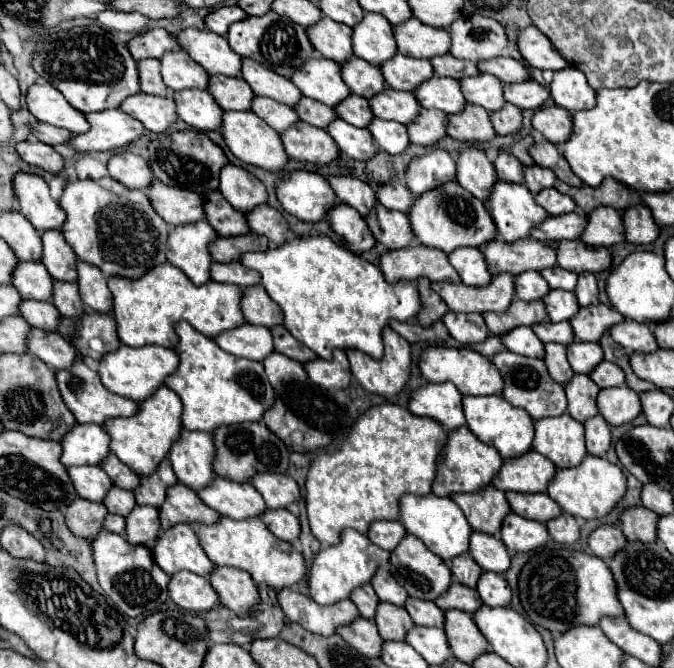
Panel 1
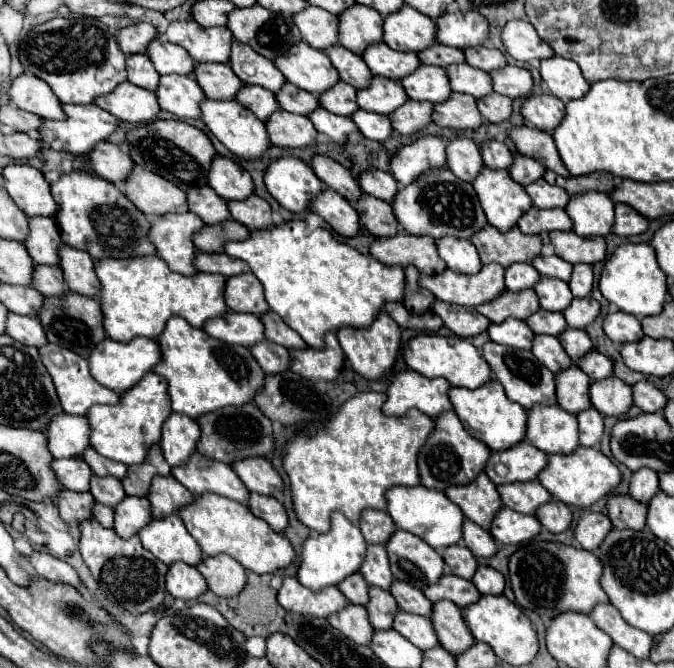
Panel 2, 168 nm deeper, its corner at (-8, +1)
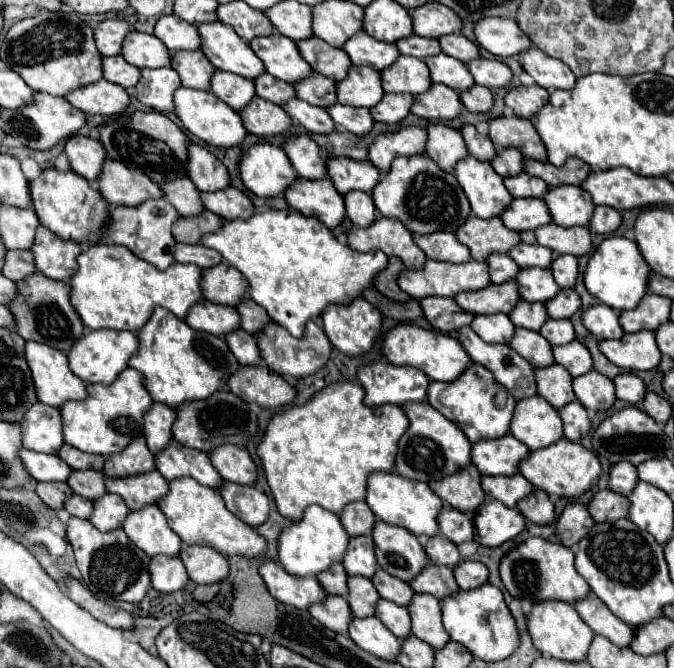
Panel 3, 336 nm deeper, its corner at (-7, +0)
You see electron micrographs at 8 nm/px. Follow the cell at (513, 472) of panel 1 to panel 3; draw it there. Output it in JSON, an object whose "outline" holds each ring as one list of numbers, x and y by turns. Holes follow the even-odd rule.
{"outline":[[507,434,497,440,479,440,471,448,471,460,483,476,513,476,529,456,529,448]]}

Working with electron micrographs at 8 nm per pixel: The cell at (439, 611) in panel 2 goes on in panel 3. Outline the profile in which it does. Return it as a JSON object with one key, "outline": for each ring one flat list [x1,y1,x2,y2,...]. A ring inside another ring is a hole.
{"outline":[[415,594,409,604,413,636,431,644,439,650,439,646,447,644,447,632,443,630,443,612,441,602,431,594]]}

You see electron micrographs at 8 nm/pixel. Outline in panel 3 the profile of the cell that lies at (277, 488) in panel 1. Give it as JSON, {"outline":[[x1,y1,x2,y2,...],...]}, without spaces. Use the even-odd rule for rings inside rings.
{"outline":[[219,446,219,450,211,452,211,462,227,482,251,486,259,474,251,454,239,446]]}

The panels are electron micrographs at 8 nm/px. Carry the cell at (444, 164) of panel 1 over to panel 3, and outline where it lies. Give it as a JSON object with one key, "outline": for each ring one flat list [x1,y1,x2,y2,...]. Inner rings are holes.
{"outline":[[403,128,393,134,381,134,369,148,369,160,383,172,391,170,391,162,397,156,415,156,427,154,427,132,423,128]]}

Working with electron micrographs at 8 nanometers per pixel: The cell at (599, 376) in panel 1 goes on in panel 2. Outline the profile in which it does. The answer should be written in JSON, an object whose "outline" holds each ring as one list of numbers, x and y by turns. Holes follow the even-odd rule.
{"outline":[[596,351,586,353,586,357,578,357,574,361,574,365,578,369,582,369,592,381,606,379,612,375,612,361,608,361,608,357,604,357,602,353,596,353]]}

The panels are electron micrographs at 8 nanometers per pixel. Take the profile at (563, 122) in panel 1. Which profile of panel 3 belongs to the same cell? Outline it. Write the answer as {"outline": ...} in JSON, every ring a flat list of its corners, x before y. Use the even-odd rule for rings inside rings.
{"outline":[[519,86,507,92,505,104,521,118,535,118,535,110,541,110,547,104,549,92,541,86]]}

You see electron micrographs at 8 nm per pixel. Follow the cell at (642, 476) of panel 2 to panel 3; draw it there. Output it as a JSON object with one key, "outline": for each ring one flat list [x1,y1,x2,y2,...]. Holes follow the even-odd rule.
{"outline":[[619,462,619,464,615,464,615,466,611,468,609,486,611,486,613,492,623,494,623,496,629,496,637,482,639,482,637,468,631,466,631,462]]}

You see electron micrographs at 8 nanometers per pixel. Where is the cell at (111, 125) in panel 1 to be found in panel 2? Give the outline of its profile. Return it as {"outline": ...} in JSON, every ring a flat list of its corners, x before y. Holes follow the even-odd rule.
{"outline":[[66,103,66,105,62,105,62,111,64,111,66,119,62,119,62,121,42,119,42,125,38,131,40,143,46,143,56,151,66,151,72,155,84,155,84,153,88,153,88,149,92,149,92,145,96,145,98,141,104,141,118,127,116,117,112,117,108,111,104,111,92,103,90,105]]}

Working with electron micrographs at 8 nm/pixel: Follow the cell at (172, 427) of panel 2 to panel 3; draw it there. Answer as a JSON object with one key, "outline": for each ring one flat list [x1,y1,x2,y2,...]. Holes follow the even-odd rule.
{"outline":[[153,404,151,410,145,414,143,434,145,434,147,446,153,454,163,452,169,446,169,442,173,440,173,434,171,434,173,424,175,424,175,410,169,406]]}

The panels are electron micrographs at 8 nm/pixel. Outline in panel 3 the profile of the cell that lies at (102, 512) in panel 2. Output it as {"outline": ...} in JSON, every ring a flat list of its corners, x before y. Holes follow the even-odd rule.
{"outline":[[73,494,65,502,65,506,67,506,67,512,71,516,77,516,77,518,89,518,91,510,93,510,93,502,87,500,87,498,83,498,83,496,79,496,79,494]]}

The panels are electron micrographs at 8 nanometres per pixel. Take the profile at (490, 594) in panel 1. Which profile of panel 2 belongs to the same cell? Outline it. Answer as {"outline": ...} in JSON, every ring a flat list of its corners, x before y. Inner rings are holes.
{"outline":[[480,565,472,577,472,583,478,587,478,591,482,595,502,595,504,591,504,577,500,571,488,567,488,565]]}

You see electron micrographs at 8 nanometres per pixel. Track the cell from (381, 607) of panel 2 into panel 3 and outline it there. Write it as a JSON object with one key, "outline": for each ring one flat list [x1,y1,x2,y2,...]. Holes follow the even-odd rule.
{"outline":[[349,576,349,596,347,602,353,610,355,618,369,618,375,614,375,606,379,602,379,592,375,590,369,578]]}

